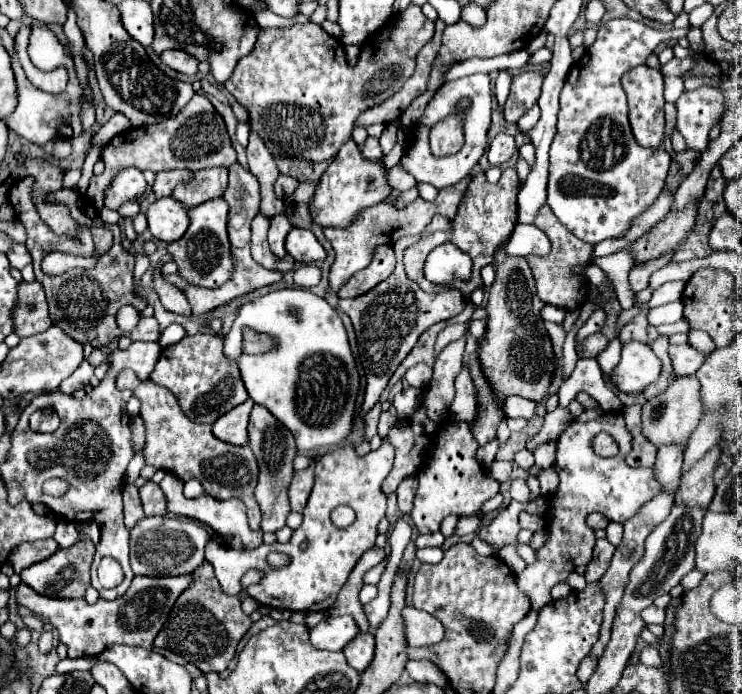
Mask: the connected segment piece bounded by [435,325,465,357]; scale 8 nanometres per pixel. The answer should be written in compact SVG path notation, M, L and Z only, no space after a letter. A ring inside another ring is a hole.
M447 325L439 335L437 335L437 341L435 341L435 357L455 339L463 337L465 335L465 325Z

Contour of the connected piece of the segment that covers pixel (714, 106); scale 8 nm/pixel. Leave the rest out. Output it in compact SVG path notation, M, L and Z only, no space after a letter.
M701 85L677 99L677 131L699 153L707 149L709 131L725 113L725 95L719 87Z

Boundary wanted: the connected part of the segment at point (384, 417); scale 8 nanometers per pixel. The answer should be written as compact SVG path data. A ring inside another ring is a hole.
M391 407L389 411L385 411L385 413L381 413L379 425L377 425L377 433L379 433L381 437L385 437L387 431L389 431L389 427L395 425L395 419L397 419L397 415L395 415L395 409L393 409L393 407Z

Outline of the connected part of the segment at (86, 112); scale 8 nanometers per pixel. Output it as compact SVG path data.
M83 102L81 108L81 121L84 131L90 130L95 123L95 108L92 104L88 102Z

